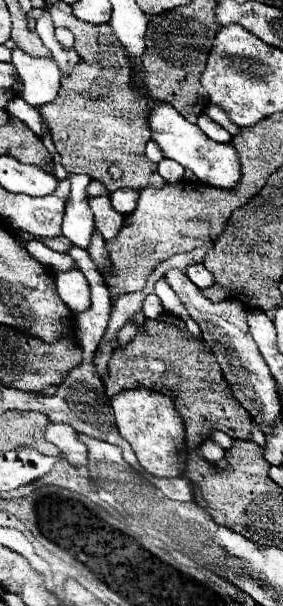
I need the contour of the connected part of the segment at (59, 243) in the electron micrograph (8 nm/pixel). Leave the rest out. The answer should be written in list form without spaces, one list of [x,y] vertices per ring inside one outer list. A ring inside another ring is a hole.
[[[58,236],[58,238],[40,238],[48,248],[56,250],[56,252],[68,252],[70,248],[70,240],[66,240],[64,236]]]

